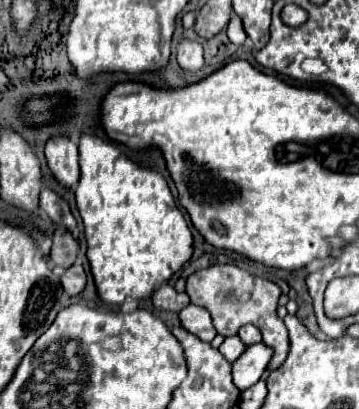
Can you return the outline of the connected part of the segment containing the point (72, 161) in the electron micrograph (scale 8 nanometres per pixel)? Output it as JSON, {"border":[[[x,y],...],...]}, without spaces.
{"border":[[[51,137],[45,143],[45,157],[51,173],[59,179],[61,185],[71,187],[79,181],[79,151],[69,137]]]}

